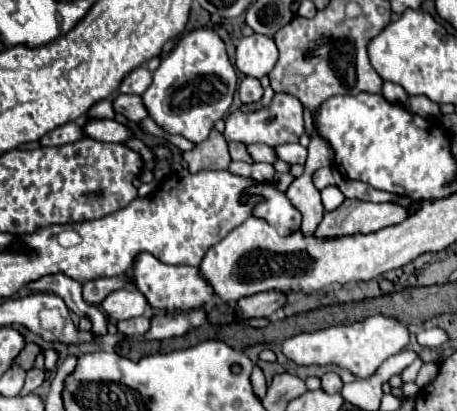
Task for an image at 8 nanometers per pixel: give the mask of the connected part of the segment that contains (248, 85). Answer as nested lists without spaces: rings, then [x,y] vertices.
[[[245,77],[239,85],[239,97],[243,103],[255,103],[263,97],[263,87],[259,83],[259,79],[255,77]]]

